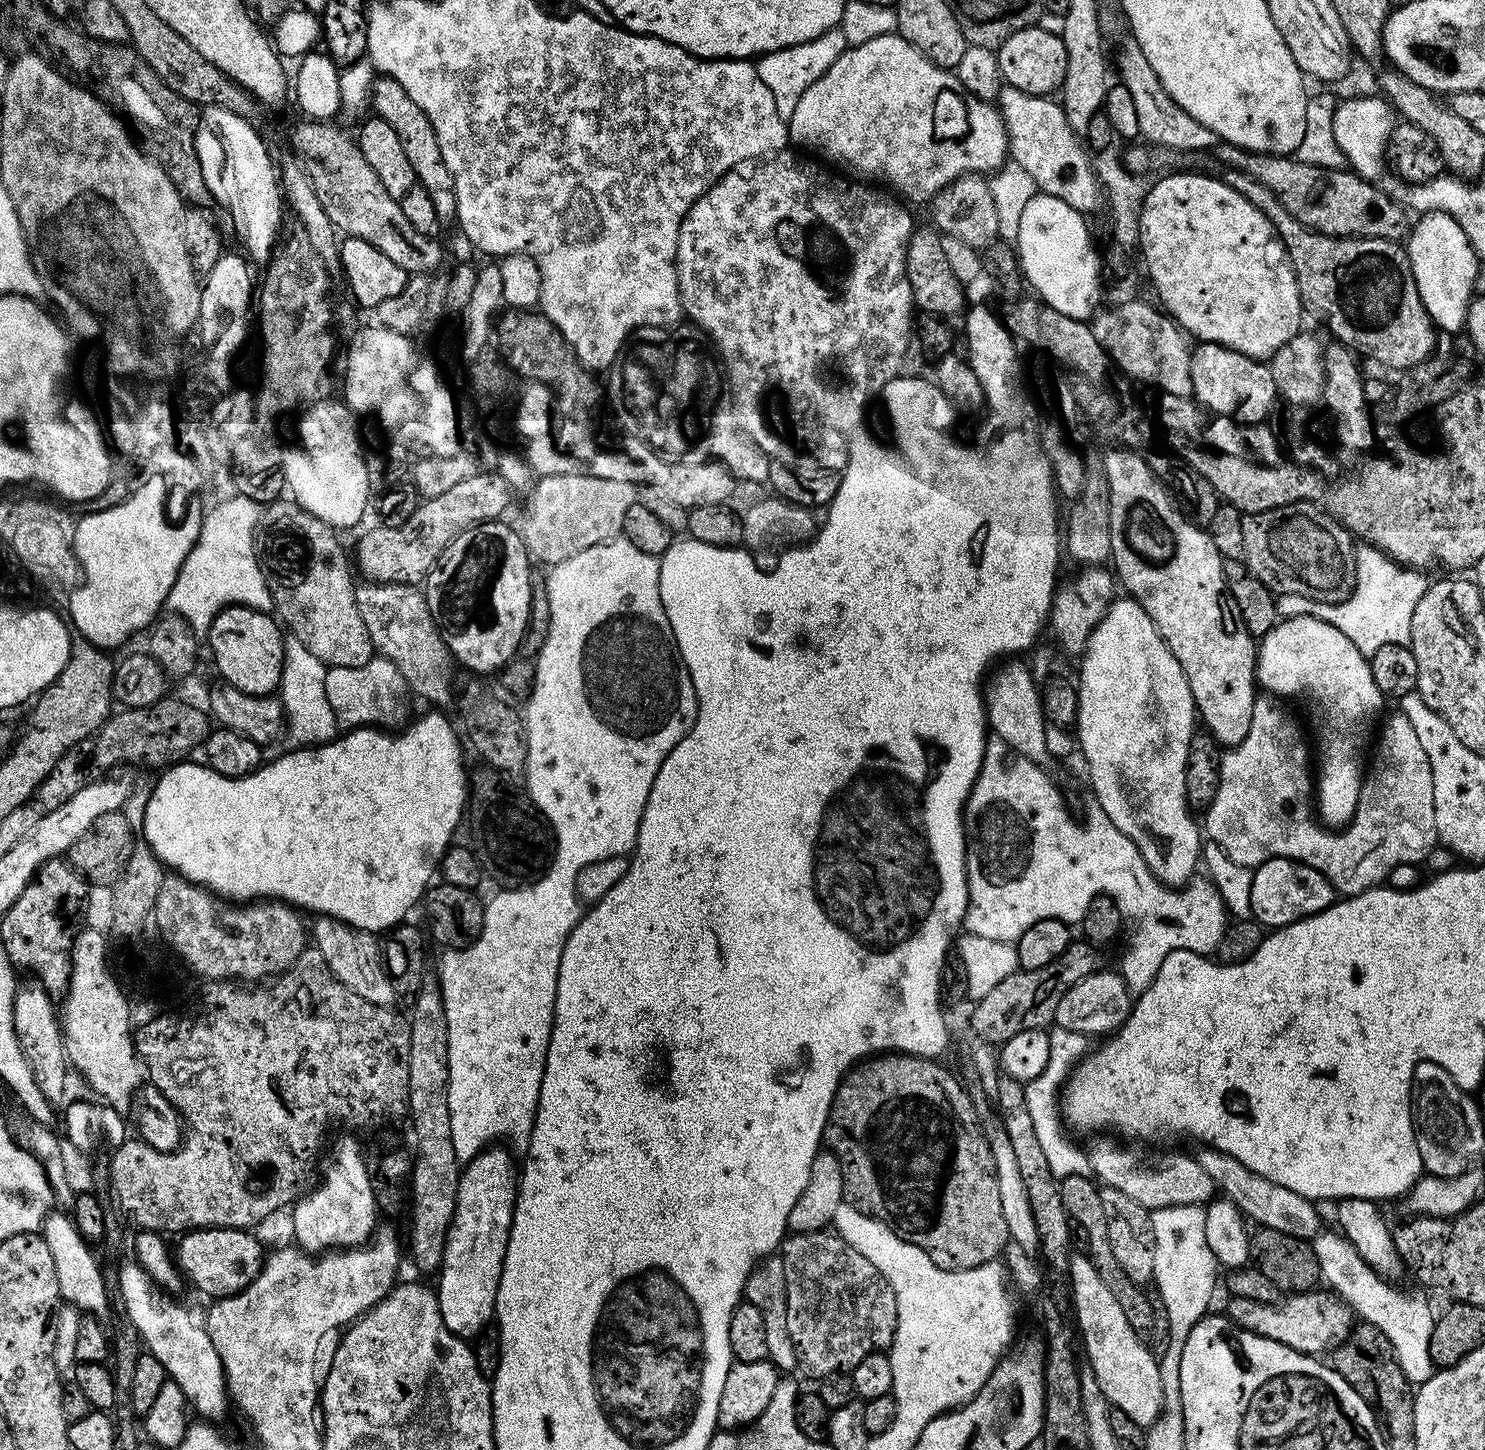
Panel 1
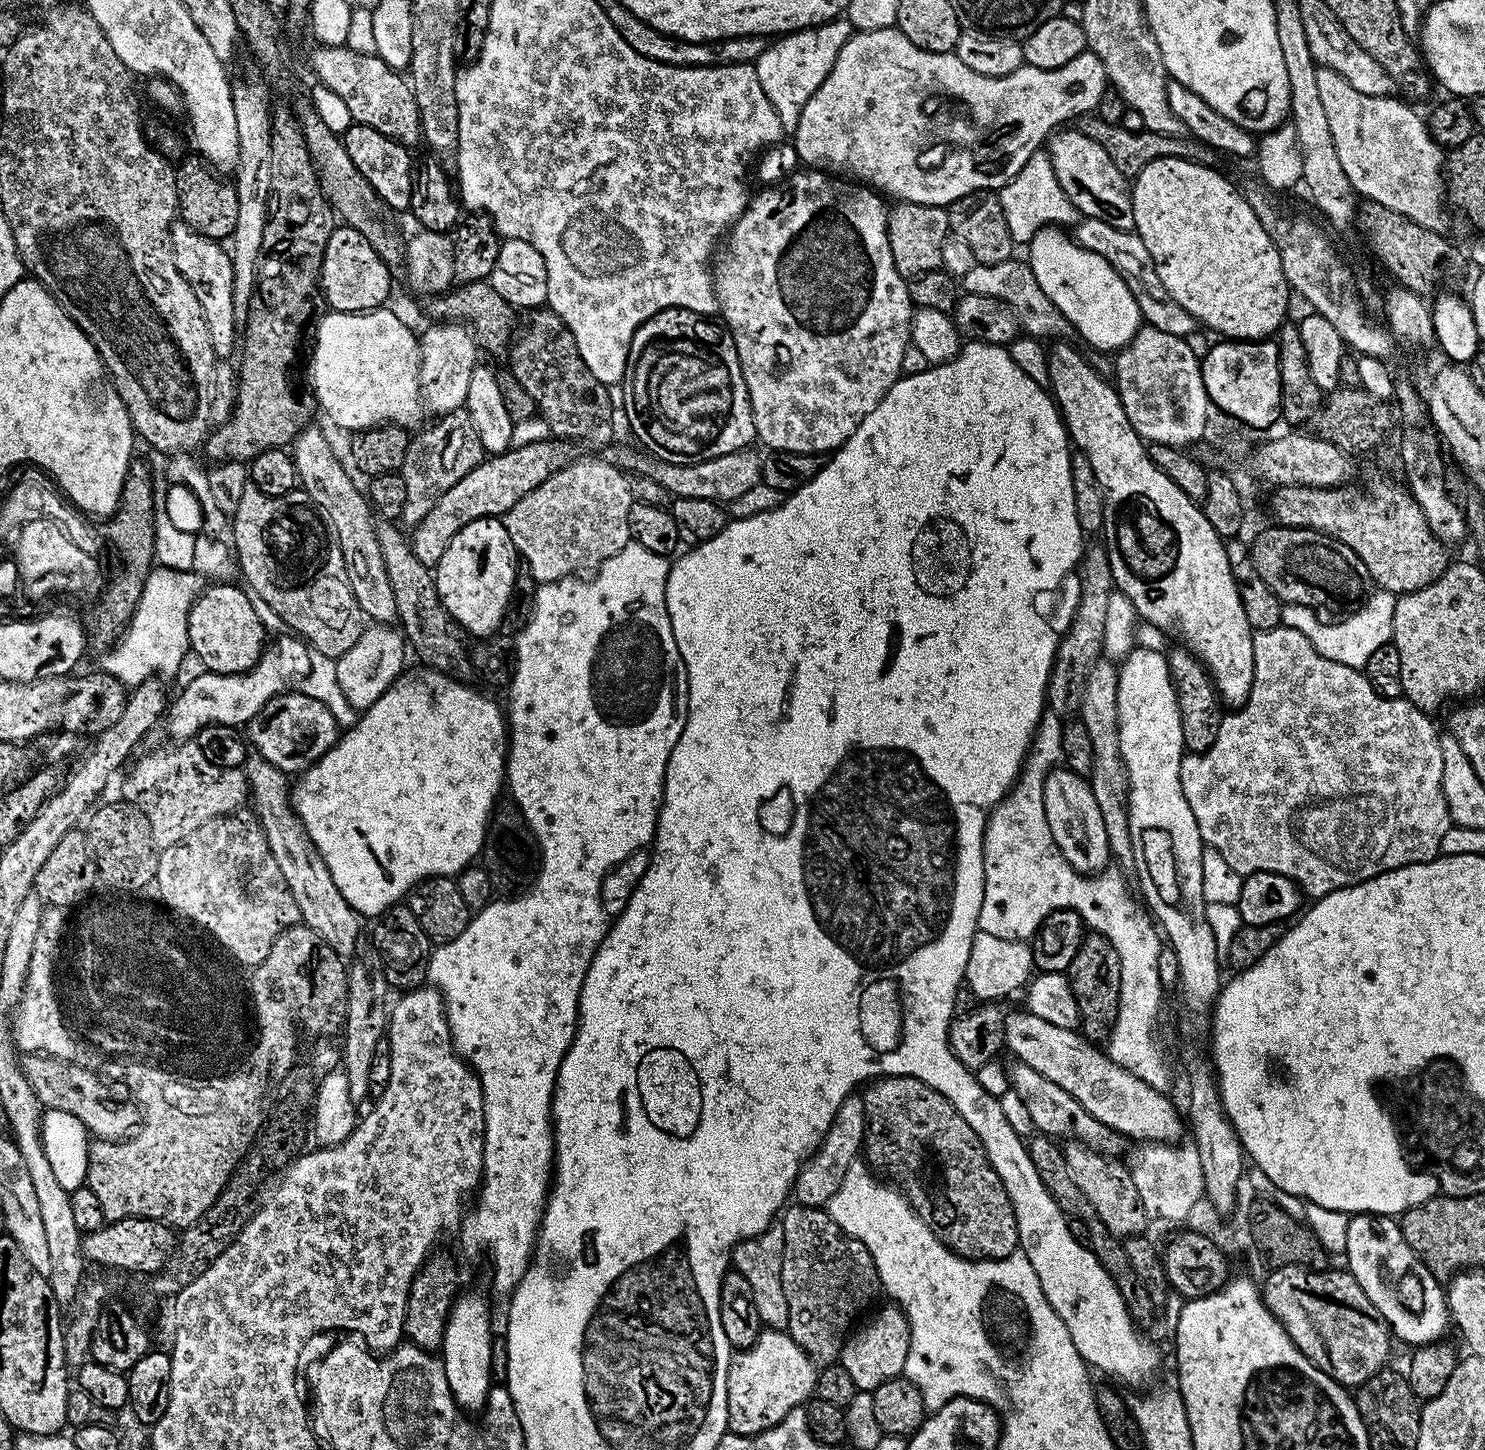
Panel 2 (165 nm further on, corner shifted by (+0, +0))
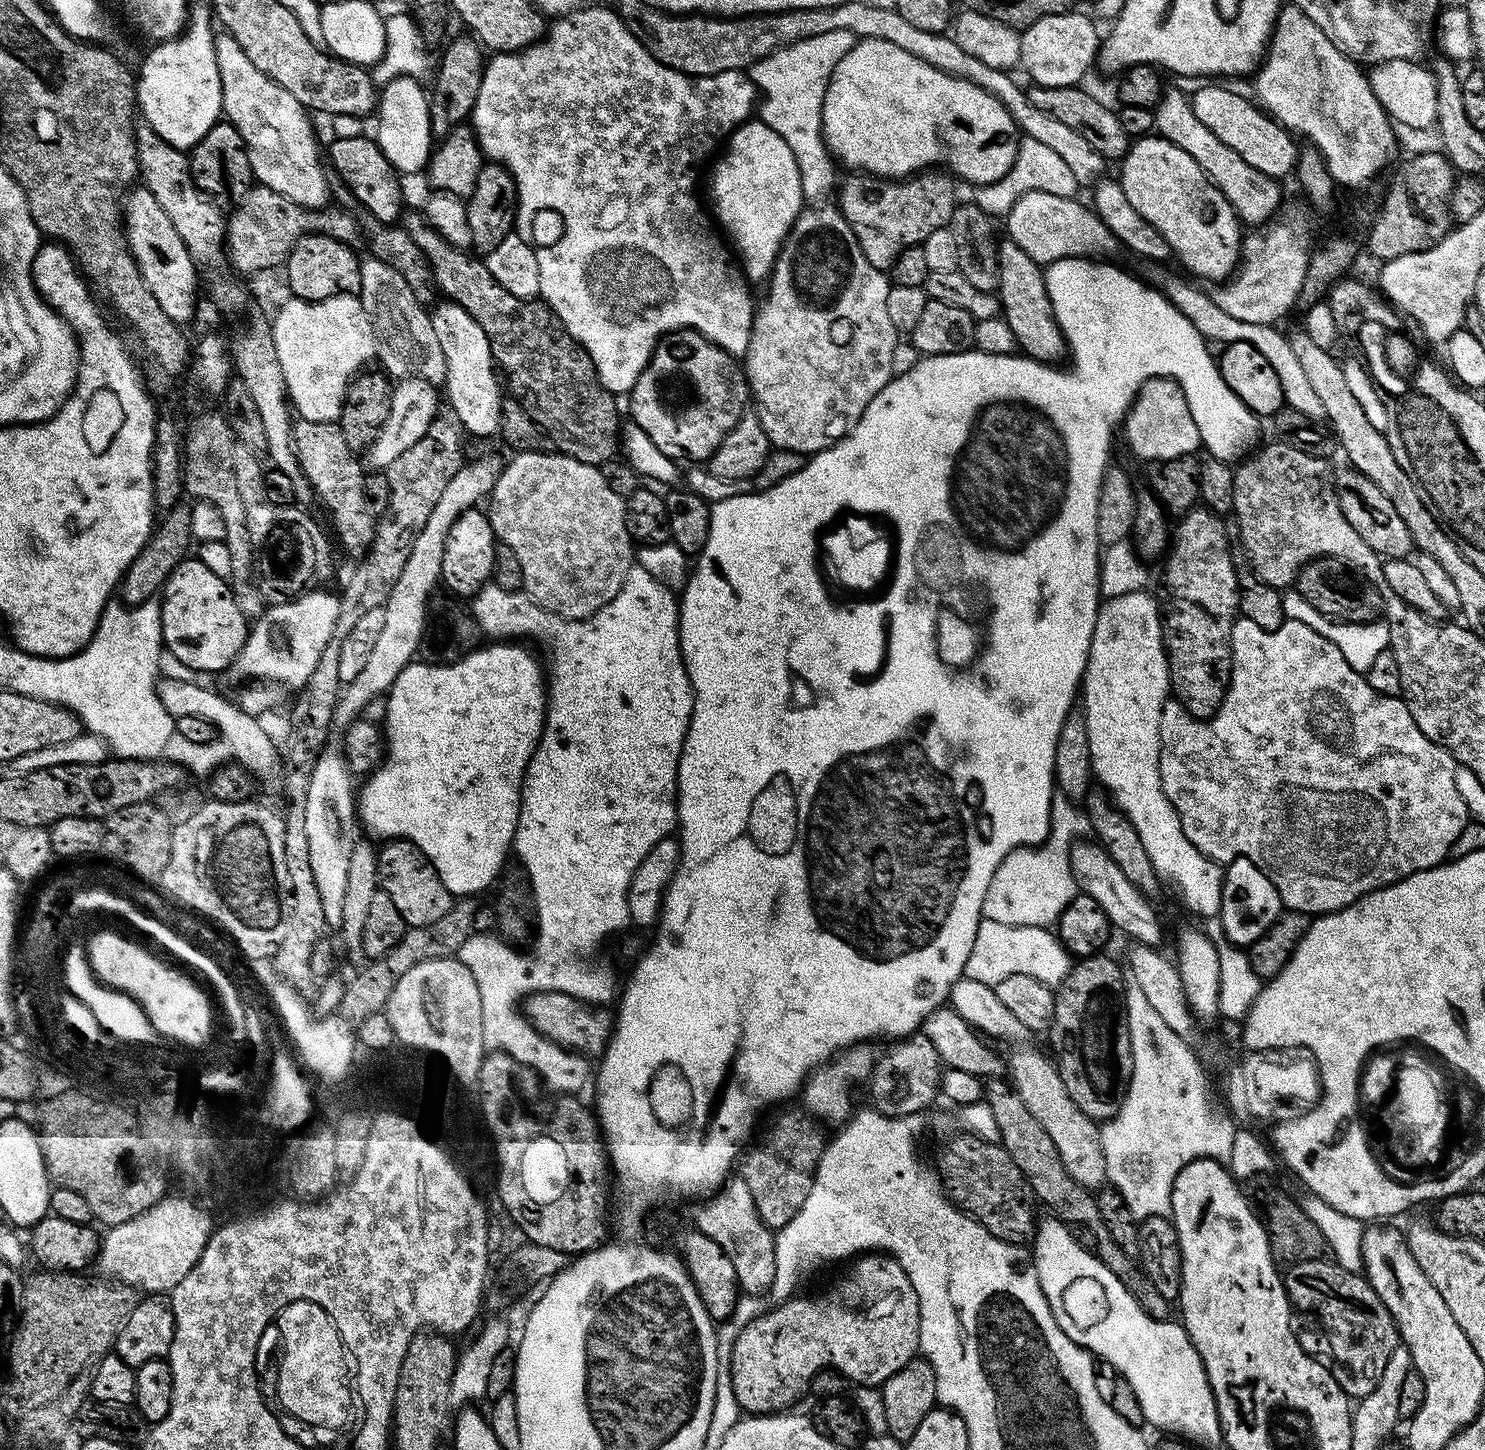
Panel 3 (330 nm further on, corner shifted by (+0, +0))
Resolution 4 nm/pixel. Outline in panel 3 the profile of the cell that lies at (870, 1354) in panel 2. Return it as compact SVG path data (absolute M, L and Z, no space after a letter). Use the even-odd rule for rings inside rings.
M883 1252L861 1255L859 1258L853 1259L851 1264L852 1269L837 1284L830 1285L825 1292L820 1292L817 1296L793 1295L791 1298L772 1306L776 1308L770 1309L769 1312L768 1309L761 1311L760 1315L755 1316L750 1323L743 1325L735 1333L731 1343L732 1355L730 1357L732 1389L734 1390L734 1398L738 1398L738 1406L745 1413L753 1416L771 1416L791 1409L788 1407L803 1392L809 1391L814 1374L818 1374L818 1370L823 1368L836 1368L844 1375L845 1381L852 1383L853 1380L853 1385L856 1386L883 1386L886 1378L890 1378L890 1374L898 1374L898 1370L902 1370L902 1366L906 1366L906 1362L917 1359L920 1351L920 1307L918 1306L918 1294L914 1294L914 1286L910 1286L910 1278L906 1278L906 1270L902 1270L902 1266L893 1256Z

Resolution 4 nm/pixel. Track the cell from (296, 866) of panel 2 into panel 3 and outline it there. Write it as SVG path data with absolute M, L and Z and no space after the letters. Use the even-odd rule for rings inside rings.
M161 679L156 686L156 693L160 695L162 706L174 718L206 718L215 726L219 739L230 742L233 751L232 760L239 764L249 776L260 780L279 781L282 776L282 752L272 741L272 736L260 725L257 717L246 714L239 703L226 700L219 696L212 688L203 688L192 680L164 680Z

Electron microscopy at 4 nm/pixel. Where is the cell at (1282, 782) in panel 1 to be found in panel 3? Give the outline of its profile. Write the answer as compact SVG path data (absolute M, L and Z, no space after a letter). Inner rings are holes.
M1237 619L1232 627L1232 680L1215 716L1197 720L1175 698L1165 699L1161 712L1160 781L1170 806L1174 806L1178 814L1186 838L1203 856L1221 865L1228 865L1238 856L1254 862L1254 866L1274 882L1281 905L1287 911L1307 912L1312 918L1342 910L1374 890L1390 886L1415 872L1435 868L1449 859L1458 831L1458 797L1454 782L1457 767L1445 748L1430 742L1430 738L1418 730L1418 722L1414 722L1400 696L1378 694L1367 679L1342 658L1342 650L1338 650L1334 642L1322 638L1322 634L1297 620L1285 619L1281 628L1267 632L1262 626L1254 626L1254 622Z

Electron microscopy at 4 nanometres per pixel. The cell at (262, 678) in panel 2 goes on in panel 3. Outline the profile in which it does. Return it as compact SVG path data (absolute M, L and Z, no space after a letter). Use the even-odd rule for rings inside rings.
M313 590L269 605L263 615L253 621L247 641L236 656L233 674L285 689L302 689L318 665L326 642L330 641L338 617L339 595L335 591L324 591Z

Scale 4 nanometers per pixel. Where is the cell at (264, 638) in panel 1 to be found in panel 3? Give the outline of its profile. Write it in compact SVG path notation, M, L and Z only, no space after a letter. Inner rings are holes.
M197 558L181 559L180 564L169 574L162 587L164 600L159 601L162 618L162 636L164 648L180 664L193 668L196 672L220 672L223 668L231 669L236 656L247 641L250 629L249 617L244 616L238 602L233 585L227 579L214 574L210 567Z

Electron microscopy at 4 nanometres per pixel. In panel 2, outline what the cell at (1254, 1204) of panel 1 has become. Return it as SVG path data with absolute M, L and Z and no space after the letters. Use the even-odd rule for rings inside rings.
M1021 1010L1017 1016L1009 1015L1004 1026L1004 1042L1007 1051L1012 1051L1016 1055L1015 1059L1021 1064L1030 1066L1030 1070L1038 1070L1042 1078L1050 1078L1054 1086L1062 1086L1066 1094L1073 1096L1080 1105L1098 1122L1110 1126L1121 1136L1132 1142L1176 1142L1179 1136L1186 1132L1186 1124L1176 1113L1176 1108L1164 1097L1165 1093L1158 1088L1151 1088L1146 1082L1134 1078L1122 1066L1118 1066L1108 1056L1107 1051L1100 1052L1093 1041L1085 1038L1079 1031L1070 1028L1059 1028L1051 1022L1046 1022L1043 1018L1038 1018L1033 1012Z

